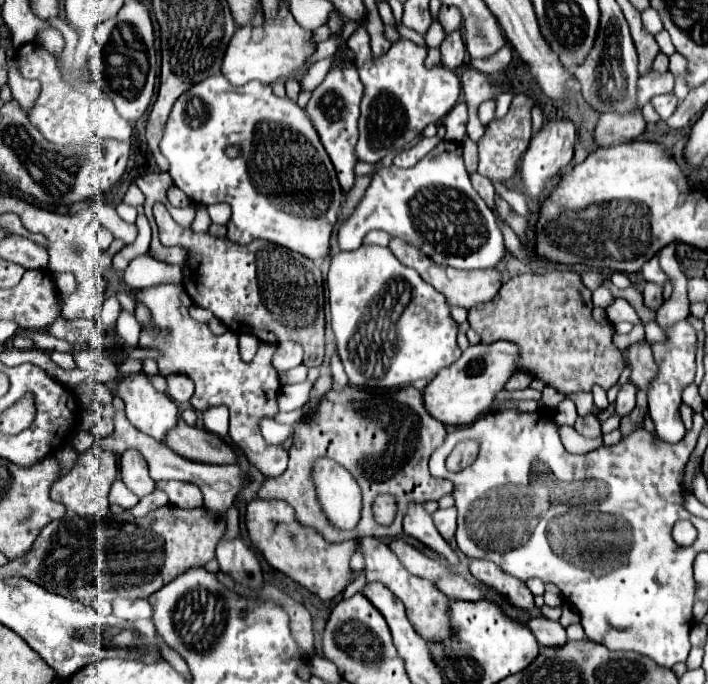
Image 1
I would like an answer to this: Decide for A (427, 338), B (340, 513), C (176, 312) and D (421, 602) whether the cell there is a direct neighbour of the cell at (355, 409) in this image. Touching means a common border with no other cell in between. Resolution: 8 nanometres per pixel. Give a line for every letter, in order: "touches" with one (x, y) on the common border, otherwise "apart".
A: touches (379, 389)
B: touches (318, 497)
C: touches (286, 467)
D: touches (372, 536)

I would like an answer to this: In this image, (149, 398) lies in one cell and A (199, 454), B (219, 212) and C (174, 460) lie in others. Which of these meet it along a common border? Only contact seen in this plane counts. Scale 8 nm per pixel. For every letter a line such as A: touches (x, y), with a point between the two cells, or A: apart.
A: touches (170, 430)
B: apart
C: touches (140, 431)

